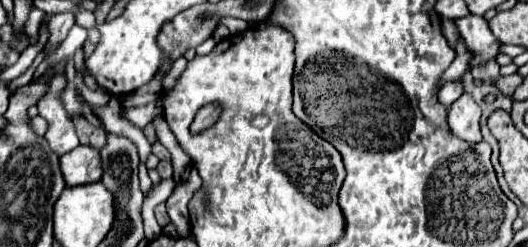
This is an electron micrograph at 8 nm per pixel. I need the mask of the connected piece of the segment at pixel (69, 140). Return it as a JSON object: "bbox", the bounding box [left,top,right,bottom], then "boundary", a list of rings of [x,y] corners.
{"bbox":[38,74,78,156],"boundary":[[[56,74],[52,78],[50,90],[38,102],[40,116],[44,120],[48,120],[48,124],[50,124],[48,132],[46,132],[46,140],[50,142],[50,148],[60,156],[78,146],[74,122],[70,120],[70,116],[62,104],[62,92],[66,90],[66,86],[68,86],[68,80],[62,74]]]}

